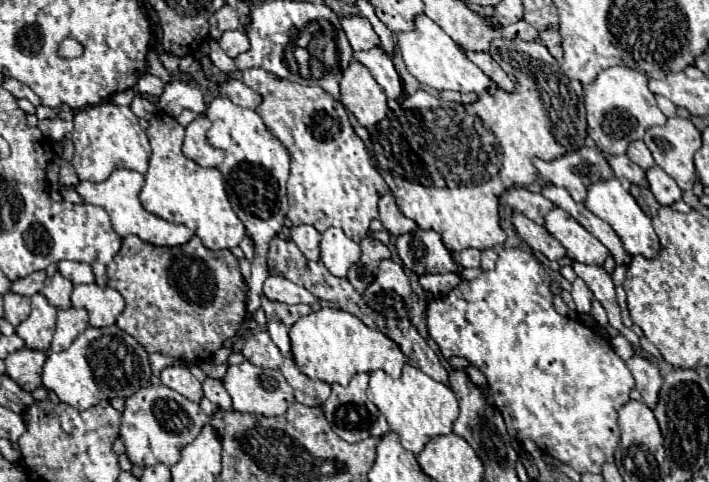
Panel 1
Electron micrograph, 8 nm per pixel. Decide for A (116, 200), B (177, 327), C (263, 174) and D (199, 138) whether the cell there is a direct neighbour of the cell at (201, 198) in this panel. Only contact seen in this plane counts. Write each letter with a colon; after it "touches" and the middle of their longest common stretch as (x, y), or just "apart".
A: touches (158, 214)
B: touches (207, 246)
C: touches (229, 201)
D: touches (191, 158)

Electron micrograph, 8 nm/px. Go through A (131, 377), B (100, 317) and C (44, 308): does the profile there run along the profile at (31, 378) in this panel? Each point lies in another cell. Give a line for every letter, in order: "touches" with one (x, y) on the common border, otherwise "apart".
A: touches (42, 369)
B: apart
C: touches (35, 348)

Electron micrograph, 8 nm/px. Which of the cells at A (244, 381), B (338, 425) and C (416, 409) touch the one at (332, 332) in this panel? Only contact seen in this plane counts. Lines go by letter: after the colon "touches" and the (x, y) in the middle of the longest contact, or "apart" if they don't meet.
A: apart
B: touches (341, 384)
C: touches (390, 374)

